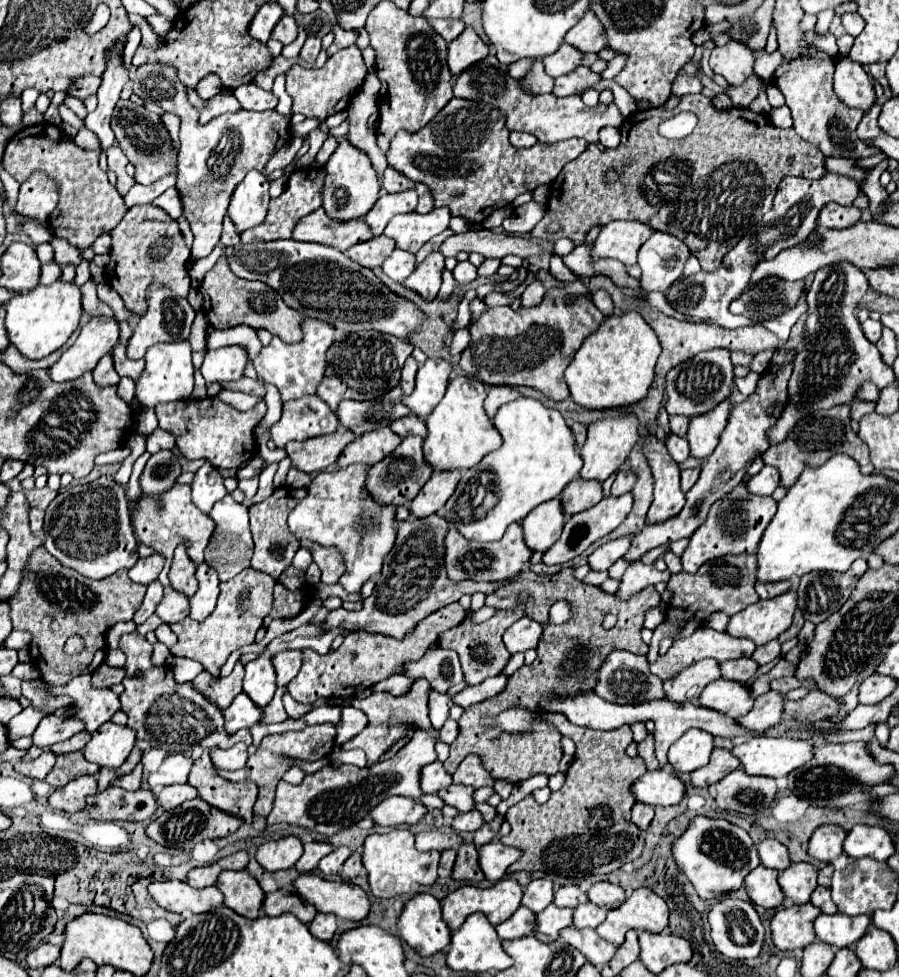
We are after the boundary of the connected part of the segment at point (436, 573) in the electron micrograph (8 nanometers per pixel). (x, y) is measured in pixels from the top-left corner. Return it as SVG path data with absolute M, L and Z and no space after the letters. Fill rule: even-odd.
M431 514L427 518L415 518L415 520L401 520L397 526L397 540L395 540L395 548L387 554L385 564L383 564L383 574L373 590L373 594L369 598L365 598L365 608L359 612L347 612L345 608L337 608L333 610L327 620L323 622L323 628L335 628L335 626L343 626L347 630L367 630L367 632L379 632L379 634L387 634L393 636L397 640L403 640L423 618L427 618L429 614L433 614L435 610L457 602L463 594L475 594L475 592L483 592L483 594L491 594L497 588L513 582L513 580L503 580L503 582L473 582L473 580L463 580L463 582L453 582L447 576L445 570L445 534L449 530L449 522L439 516L439 514Z

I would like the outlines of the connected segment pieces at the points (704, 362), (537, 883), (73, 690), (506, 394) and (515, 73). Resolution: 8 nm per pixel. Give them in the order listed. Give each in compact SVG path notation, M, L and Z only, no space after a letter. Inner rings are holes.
M713 348L713 350L701 352L699 356L693 356L693 360L687 360L675 366L667 374L665 410L669 414L683 414L689 418L709 412L711 408L715 408L719 402L723 402L731 394L731 382L733 382L731 352L725 348Z
M539 878L529 882L521 904L527 906L533 912L541 912L545 910L549 904L553 902L553 882L547 878Z
M83 674L69 680L67 686L53 686L46 683L46 688L53 695L58 692L71 696L73 708L77 710L75 718L83 720L87 732L95 732L103 722L111 720L111 716L119 710L119 698L109 688L97 688L91 682L91 676Z
M491 386L491 388L489 388L489 396L487 396L487 400L485 400L485 410L487 410L489 418L493 418L495 412L497 412L503 404L507 404L507 402L511 402L511 400L515 400L515 398L519 398L519 396L521 396L519 390L513 388L513 386Z
M519 60L517 64L511 64L509 66L509 76L513 76L513 78L523 78L529 70L531 70L531 66L535 64L537 60Z

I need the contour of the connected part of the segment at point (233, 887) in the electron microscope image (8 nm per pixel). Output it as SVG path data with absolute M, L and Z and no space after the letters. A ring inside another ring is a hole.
M223 870L215 886L223 892L225 906L235 910L237 914L243 914L245 918L259 916L265 892L247 870Z

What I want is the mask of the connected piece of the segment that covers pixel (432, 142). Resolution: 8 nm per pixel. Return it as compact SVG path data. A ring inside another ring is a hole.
M453 98L431 124L427 124L417 134L399 132L391 140L391 148L387 152L389 166L399 168L405 176L415 182L423 182L431 188L435 196L435 206L449 206L453 216L465 216L469 222L483 222L497 206L511 204L525 190L535 190L539 184L551 184L563 166L577 158L587 146L583 138L569 138L555 144L535 144L531 148L515 148L509 142L509 130L503 124L503 114L495 112L495 108L487 108L487 104L475 104L471 100Z

